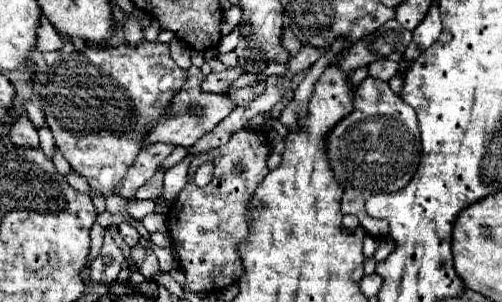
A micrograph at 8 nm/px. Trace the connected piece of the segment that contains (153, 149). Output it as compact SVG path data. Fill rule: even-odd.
M157 142L157 144L149 144L141 150L141 154L137 156L137 160L133 162L133 166L129 168L129 174L123 178L121 186L119 186L119 194L127 200L133 198L133 194L137 192L139 186L143 186L159 168L161 162L175 150L175 146L165 144L165 142Z

